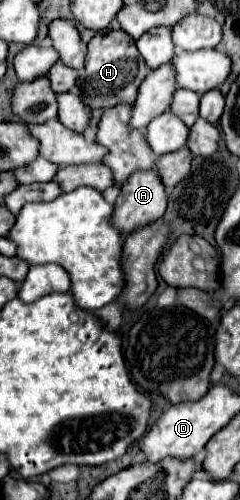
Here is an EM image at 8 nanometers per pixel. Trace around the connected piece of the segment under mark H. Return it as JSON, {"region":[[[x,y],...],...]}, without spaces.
{"region":[[[110,30],[106,34],[96,34],[88,42],[88,58],[86,58],[86,70],[84,80],[80,82],[82,88],[82,100],[88,104],[88,108],[112,108],[118,102],[134,102],[138,88],[142,80],[146,78],[148,68],[144,58],[140,56],[136,48],[136,40],[128,36],[122,30]]]}

